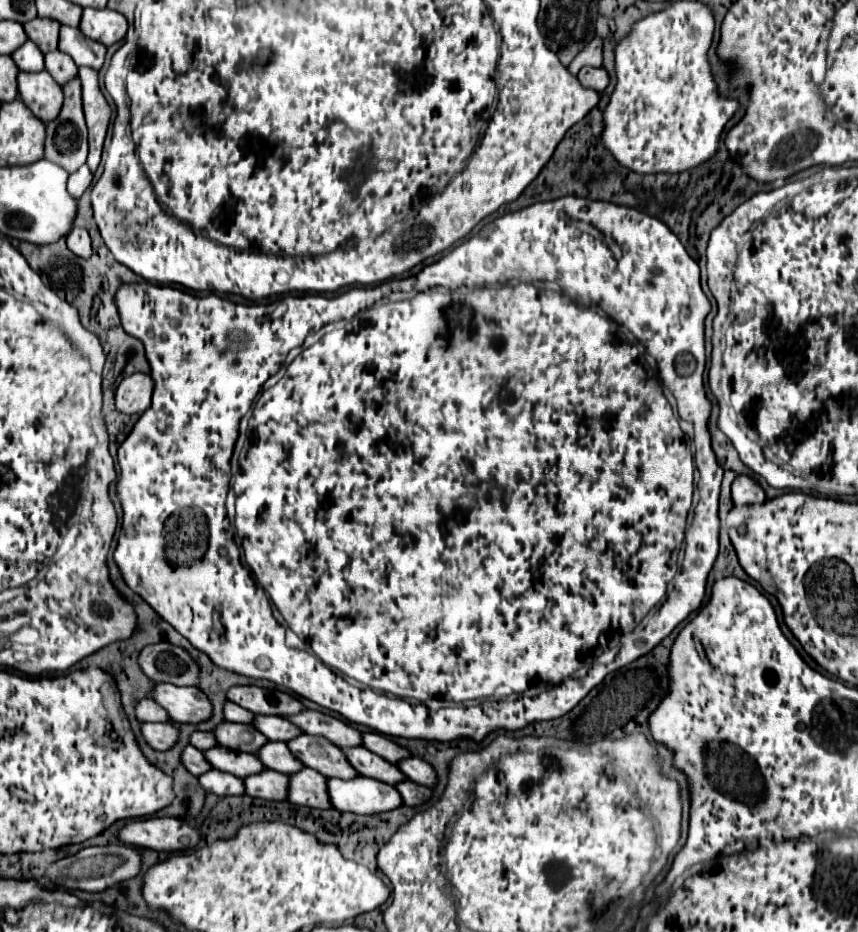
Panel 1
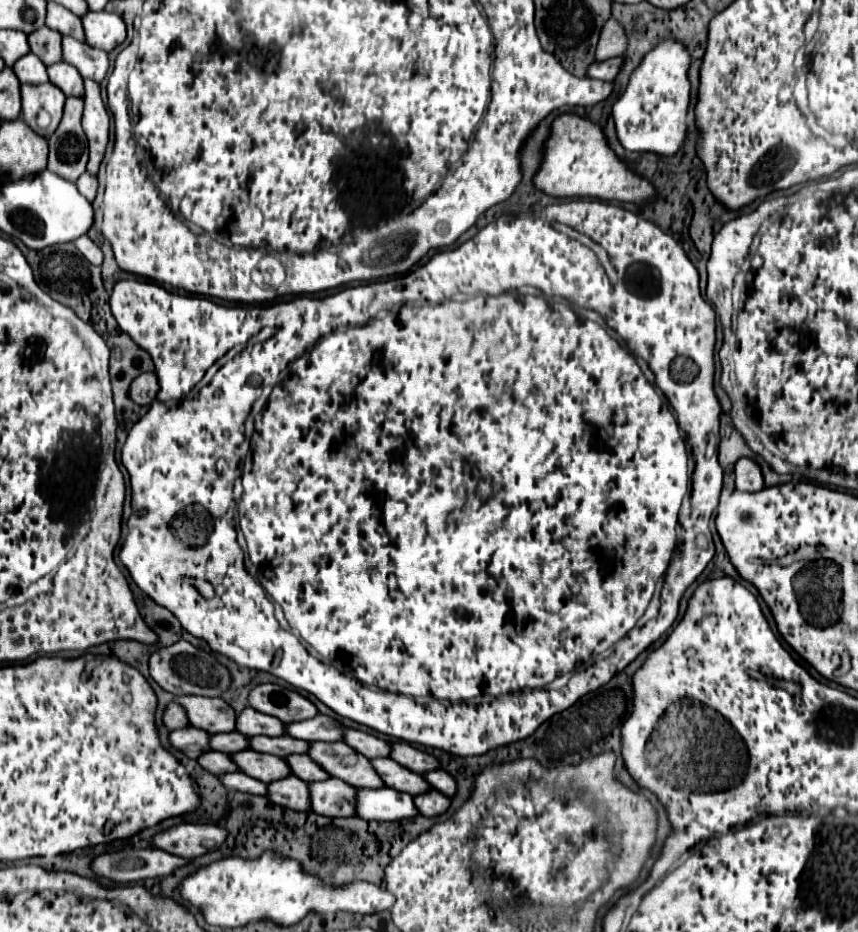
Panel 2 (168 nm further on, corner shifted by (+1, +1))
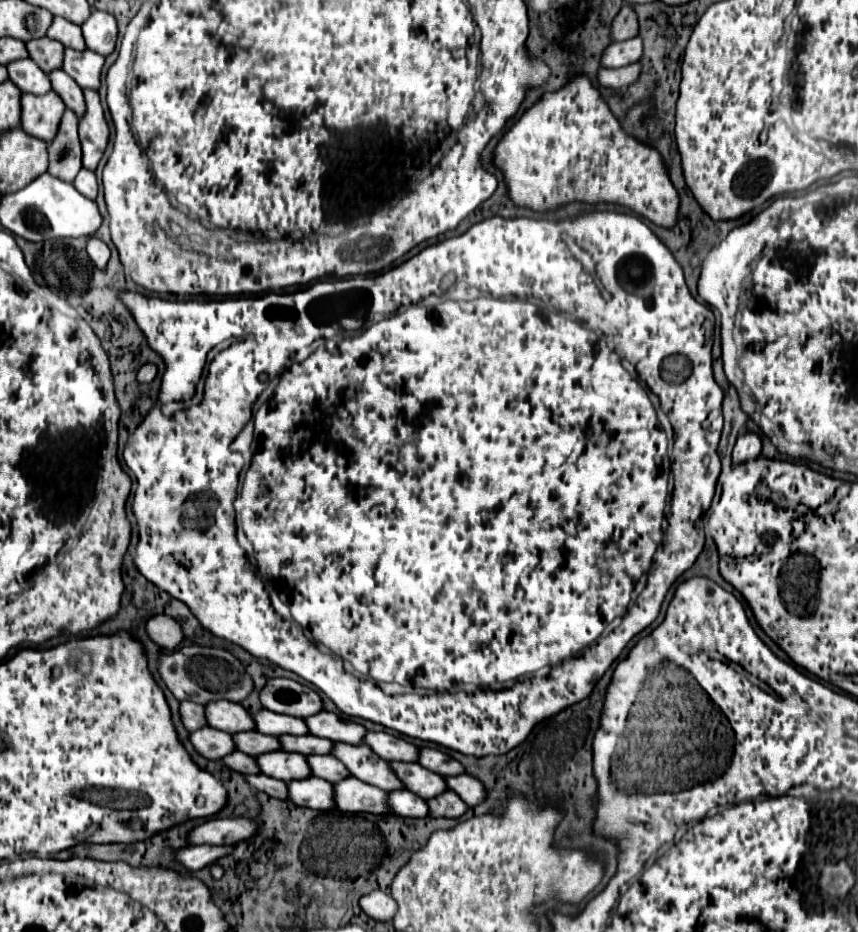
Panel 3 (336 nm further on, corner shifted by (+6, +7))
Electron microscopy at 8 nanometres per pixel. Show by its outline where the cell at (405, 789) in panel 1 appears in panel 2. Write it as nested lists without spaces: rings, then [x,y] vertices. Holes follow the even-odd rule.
[[[429,790],[425,794],[419,794],[413,798],[415,800],[415,806],[419,808],[419,812],[427,818],[431,816],[439,816],[439,814],[445,814],[451,806],[451,798],[447,798],[445,794],[441,794],[439,790]]]

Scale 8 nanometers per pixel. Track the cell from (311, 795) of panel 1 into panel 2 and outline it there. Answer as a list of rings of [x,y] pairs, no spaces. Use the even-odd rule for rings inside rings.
[[[329,778],[325,782],[313,782],[309,788],[313,812],[329,818],[355,816],[355,788],[347,782]]]

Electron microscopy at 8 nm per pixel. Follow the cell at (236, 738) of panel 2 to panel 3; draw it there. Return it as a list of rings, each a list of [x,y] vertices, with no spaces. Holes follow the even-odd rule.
[[[256,730],[234,734],[234,742],[236,742],[236,750],[242,750],[250,756],[258,756],[258,754],[264,754],[264,752],[278,750],[278,740],[274,736],[260,734]]]

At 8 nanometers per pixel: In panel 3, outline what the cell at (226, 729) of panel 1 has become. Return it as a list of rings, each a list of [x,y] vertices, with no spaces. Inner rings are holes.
[[[304,734],[304,736],[278,736],[278,740],[280,740],[282,750],[298,752],[298,754],[304,754],[304,756],[330,754],[330,748],[334,744],[332,740],[310,736],[310,734]]]

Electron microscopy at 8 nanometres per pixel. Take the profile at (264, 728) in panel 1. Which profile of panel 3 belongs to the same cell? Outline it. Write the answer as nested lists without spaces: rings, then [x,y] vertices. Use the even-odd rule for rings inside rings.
[[[318,712],[310,718],[304,720],[310,734],[318,736],[318,738],[328,738],[334,742],[346,742],[346,744],[360,744],[362,736],[366,734],[366,728],[352,722],[352,720],[344,720],[332,712]]]

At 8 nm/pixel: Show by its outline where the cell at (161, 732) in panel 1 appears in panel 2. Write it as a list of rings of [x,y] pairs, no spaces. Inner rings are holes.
[[[183,728],[183,730],[175,730],[169,734],[171,738],[171,744],[181,750],[185,756],[197,760],[199,754],[205,754],[205,752],[211,752],[211,746],[209,746],[209,738],[211,734],[201,730],[201,728]]]

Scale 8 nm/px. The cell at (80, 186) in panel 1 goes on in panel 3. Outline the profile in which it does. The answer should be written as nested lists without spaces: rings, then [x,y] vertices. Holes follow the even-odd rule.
[[[82,168],[82,170],[78,172],[76,180],[74,180],[74,188],[76,188],[80,194],[84,194],[86,198],[94,200],[96,194],[98,194],[98,184],[96,184],[96,176],[94,176],[94,172]]]

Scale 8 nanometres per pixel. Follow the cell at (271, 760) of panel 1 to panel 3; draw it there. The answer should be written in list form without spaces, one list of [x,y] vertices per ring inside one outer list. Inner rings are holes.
[[[314,754],[314,756],[308,756],[306,760],[308,760],[312,776],[318,776],[318,778],[328,780],[332,784],[346,778],[346,776],[350,776],[346,772],[346,766],[342,762],[338,762],[338,760],[334,760],[334,756],[330,756],[330,754],[324,754],[324,756]]]

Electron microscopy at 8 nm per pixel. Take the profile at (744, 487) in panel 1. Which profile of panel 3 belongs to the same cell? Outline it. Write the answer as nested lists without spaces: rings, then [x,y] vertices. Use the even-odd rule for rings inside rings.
[[[742,434],[736,440],[734,452],[732,452],[732,462],[734,464],[744,464],[748,460],[756,460],[760,456],[760,438],[756,434]]]

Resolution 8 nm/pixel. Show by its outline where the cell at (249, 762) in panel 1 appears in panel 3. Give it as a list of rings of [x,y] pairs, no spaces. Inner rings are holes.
[[[274,750],[274,752],[256,756],[256,764],[262,774],[278,778],[282,782],[302,780],[302,778],[310,776],[310,770],[306,768],[306,756],[302,756],[302,754]]]

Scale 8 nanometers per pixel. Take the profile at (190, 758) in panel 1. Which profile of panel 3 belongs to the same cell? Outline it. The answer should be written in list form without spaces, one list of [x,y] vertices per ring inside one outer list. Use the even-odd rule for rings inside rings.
[[[238,750],[226,754],[222,758],[222,764],[234,772],[240,772],[240,774],[258,774],[260,772],[258,766],[254,764],[254,756],[248,756],[248,754],[238,752]]]

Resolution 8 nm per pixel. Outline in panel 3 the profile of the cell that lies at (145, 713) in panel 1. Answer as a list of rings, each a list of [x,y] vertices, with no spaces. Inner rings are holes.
[[[184,700],[180,702],[180,718],[182,718],[182,724],[186,730],[196,730],[198,726],[206,726],[206,720],[204,720],[204,706],[196,704],[196,702],[190,702],[190,700]]]

